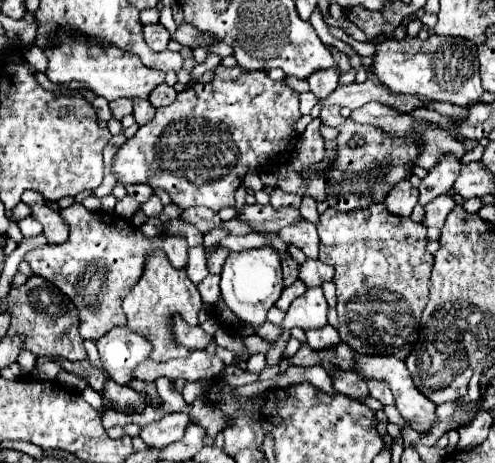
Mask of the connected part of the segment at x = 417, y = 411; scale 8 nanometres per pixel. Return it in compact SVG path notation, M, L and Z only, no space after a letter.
M362 357L358 359L358 371L364 377L370 379L382 379L392 387L396 407L404 421L412 425L418 433L428 433L436 421L436 405L424 397L406 367L404 361L398 361L396 357Z

